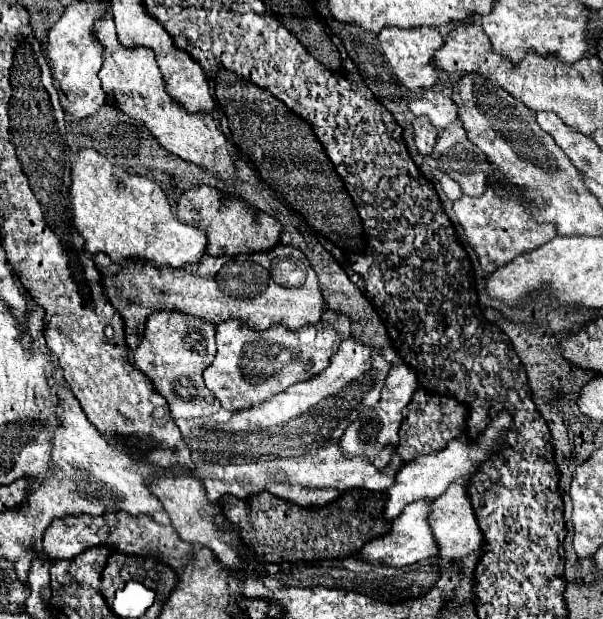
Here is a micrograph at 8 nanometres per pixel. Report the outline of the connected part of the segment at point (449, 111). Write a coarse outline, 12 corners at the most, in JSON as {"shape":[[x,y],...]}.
{"shape":[[416,91],[412,111],[436,129],[458,119],[457,105],[444,93]]}

